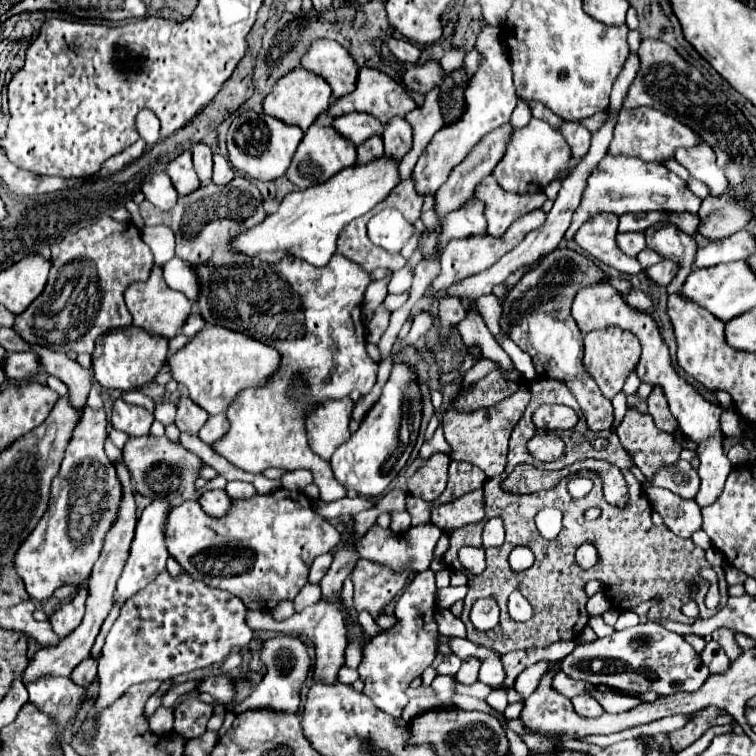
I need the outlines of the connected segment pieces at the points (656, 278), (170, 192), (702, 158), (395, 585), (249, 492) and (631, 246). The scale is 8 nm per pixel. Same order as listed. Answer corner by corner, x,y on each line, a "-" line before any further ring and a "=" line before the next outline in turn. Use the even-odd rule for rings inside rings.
662,260
662,262
646,268
644,272
652,282
656,282
658,286
666,288
670,284
670,280
674,278
674,274
676,274
676,264
670,262
670,260
=
160,172
160,174
154,174
144,186
142,186
142,192
146,196
148,202
152,202
154,206
158,206
160,210
170,210
174,208
176,200
178,200
178,192
174,190
170,178
166,172
=
704,140
694,148
678,148
674,158
678,164
682,164
690,172
692,178
698,178
708,186
710,196
730,194
736,198
736,192
730,188
724,176
724,170
716,164
714,150
=
358,560
352,570
354,608
358,612
368,610
374,618
378,618
392,596
404,588
410,574
410,570
394,572
388,566
380,566
372,560
=
236,480
236,482
228,482
226,492
228,492
232,498
252,498
252,496
258,494
252,484
248,484
248,482
238,482
238,480
=
618,234
616,244
626,256
638,256
638,252
646,248
644,234

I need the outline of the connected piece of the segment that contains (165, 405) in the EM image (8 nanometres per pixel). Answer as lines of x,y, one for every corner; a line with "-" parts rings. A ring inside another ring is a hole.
162,402
162,404
156,404
154,408
154,418
164,426
174,422
174,414
176,414
176,406
172,402

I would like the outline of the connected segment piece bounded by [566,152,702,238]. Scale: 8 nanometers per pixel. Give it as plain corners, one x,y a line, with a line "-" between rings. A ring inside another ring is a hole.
606,152
604,158
598,162
598,166
592,170
592,174
586,178
586,188
584,188
584,194
582,194
582,202
580,202
580,206
576,208
574,216
572,216
572,224
570,224
568,232
566,232
566,238
574,238
576,230
578,230
588,218
592,218
592,216
596,216
596,214
602,214
602,212
616,214
616,216
622,216
622,214
628,214
628,212
650,212
650,210
692,212
692,214
696,214
700,202
702,202
702,200
688,190
686,182
682,182
682,178
678,178
674,172
666,170
666,166
656,164
656,162
646,162
646,160
636,158
636,156
624,156
624,154
612,156
610,152

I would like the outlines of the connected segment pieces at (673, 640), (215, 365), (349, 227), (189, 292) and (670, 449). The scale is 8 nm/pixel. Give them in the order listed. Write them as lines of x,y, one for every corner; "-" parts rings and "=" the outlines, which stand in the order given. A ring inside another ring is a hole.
656,622
638,624
614,632
612,636
594,640
590,644
578,644
566,658
560,660
560,672
574,680
584,680
590,684
606,684
610,688
620,688
624,692
656,692
668,696
674,692
694,692
708,678
708,668
702,664
700,654
676,632
662,628
-
602,658
604,670
594,674
588,670
588,662
=
204,326
182,350
178,350
174,356
168,358
170,372
178,384
182,384
190,396
192,402
196,402
200,408
204,408
208,414
222,414
228,410
232,400
244,390
252,386
264,386
270,382
270,378
278,372
280,368
280,354
278,350
248,338
240,332
222,328
222,326
=
358,216
350,224
346,224
336,242
336,254
356,262
364,272
372,272
376,268
386,268
390,272
400,270
406,264
406,258
398,254
390,254
384,248
374,246
366,236
366,224
372,216
=
174,256
170,262
162,266
162,270
164,270
164,280
168,282
170,288
184,292
188,298
194,298
194,300
198,298
198,278
188,262
=
636,408
626,412
622,424
618,426
618,438
646,478
650,478
658,466
678,462
682,450
672,434
658,430
650,414
640,414

